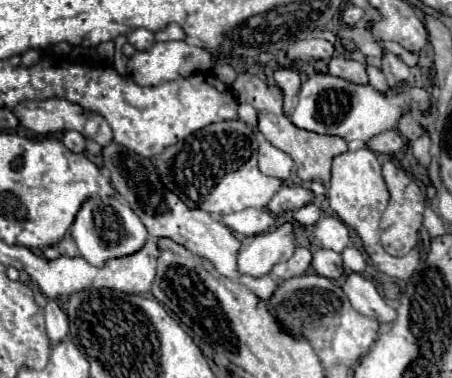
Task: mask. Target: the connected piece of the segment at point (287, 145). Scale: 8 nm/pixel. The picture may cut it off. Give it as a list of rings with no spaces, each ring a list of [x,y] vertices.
[[[238,79],[238,97],[242,97],[242,101],[258,101],[256,103],[256,109],[258,109],[258,133],[262,133],[272,145],[276,145],[278,149],[290,153],[290,157],[294,159],[296,163],[296,171],[298,171],[298,177],[302,181],[314,181],[314,179],[320,179],[322,183],[328,183],[330,179],[330,163],[332,163],[332,157],[336,157],[338,153],[344,153],[348,147],[346,147],[346,141],[342,137],[336,137],[336,135],[320,135],[320,133],[308,133],[308,137],[304,137],[302,129],[296,127],[292,123],[290,117],[286,117],[284,113],[284,95],[282,95],[282,89],[280,87],[268,87],[266,83],[262,83],[262,87],[252,87],[250,83],[250,93],[248,93],[248,79]]]

